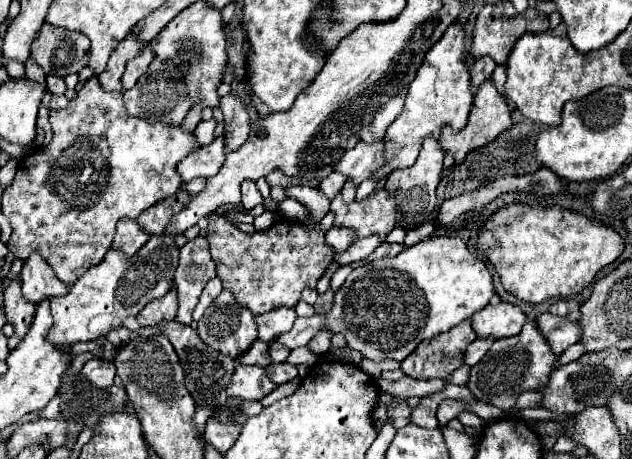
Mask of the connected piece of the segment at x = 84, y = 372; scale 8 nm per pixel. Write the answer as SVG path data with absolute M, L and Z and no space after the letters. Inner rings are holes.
M97 357L87 361L81 369L81 379L99 391L109 389L113 385L113 377L115 377L115 365L111 361L103 361Z

